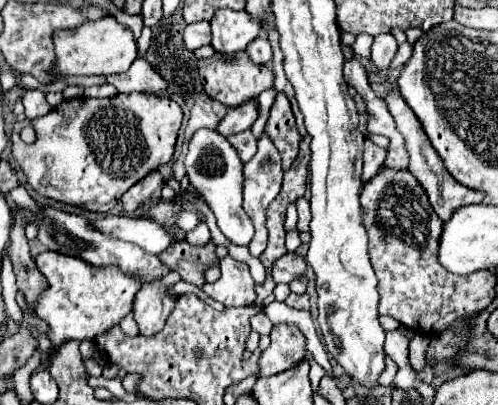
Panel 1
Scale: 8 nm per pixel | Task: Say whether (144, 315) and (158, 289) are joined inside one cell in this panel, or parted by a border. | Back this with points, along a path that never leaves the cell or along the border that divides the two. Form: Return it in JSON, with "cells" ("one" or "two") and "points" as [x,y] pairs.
{"cells":"one","points":[[145,315]]}

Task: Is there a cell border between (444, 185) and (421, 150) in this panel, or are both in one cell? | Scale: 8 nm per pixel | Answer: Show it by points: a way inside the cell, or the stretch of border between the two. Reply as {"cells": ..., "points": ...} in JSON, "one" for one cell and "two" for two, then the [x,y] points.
{"cells":"one","points":[[446,178]]}

